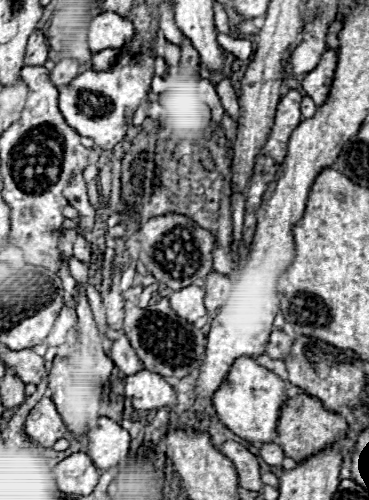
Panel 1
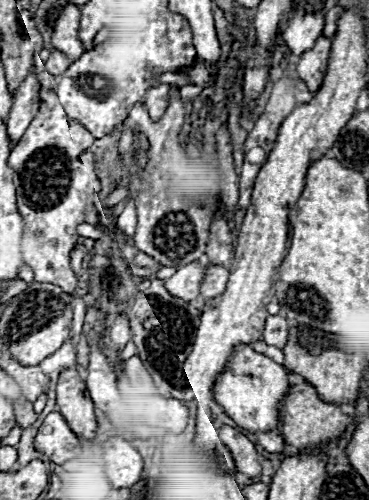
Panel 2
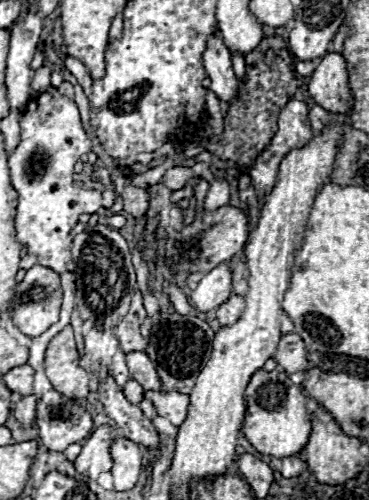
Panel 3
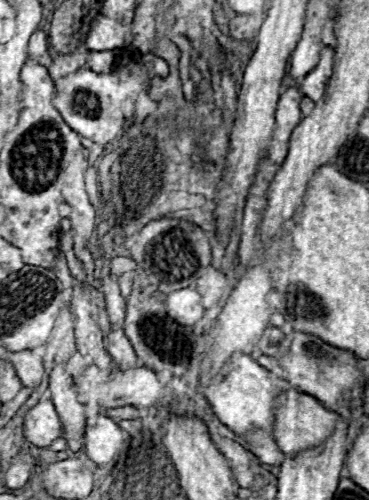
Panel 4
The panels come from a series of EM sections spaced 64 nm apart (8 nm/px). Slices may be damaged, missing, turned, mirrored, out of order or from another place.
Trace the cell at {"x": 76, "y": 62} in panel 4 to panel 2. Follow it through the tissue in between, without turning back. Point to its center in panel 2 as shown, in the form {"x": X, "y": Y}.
{"x": 57, "y": 64}

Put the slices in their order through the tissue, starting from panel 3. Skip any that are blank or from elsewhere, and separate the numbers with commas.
3, 2, 1, 4

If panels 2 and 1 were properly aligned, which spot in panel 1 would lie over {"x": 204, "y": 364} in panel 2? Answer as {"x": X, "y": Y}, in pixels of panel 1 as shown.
{"x": 212, "y": 381}

